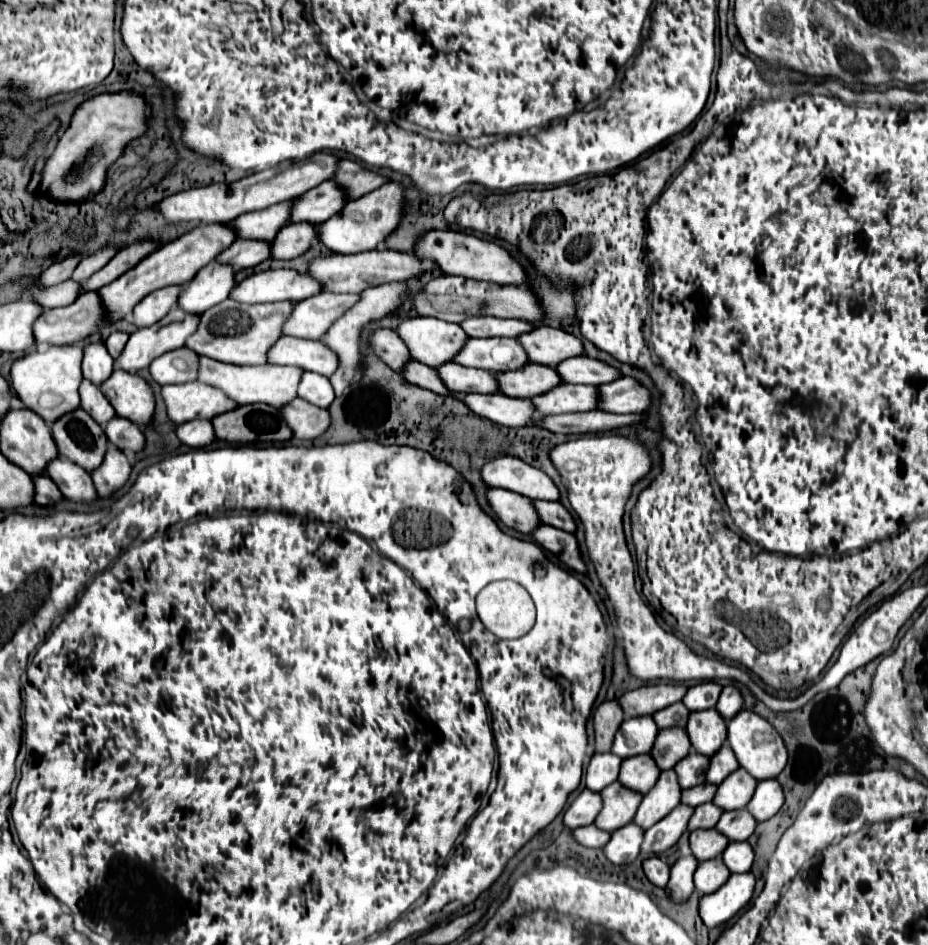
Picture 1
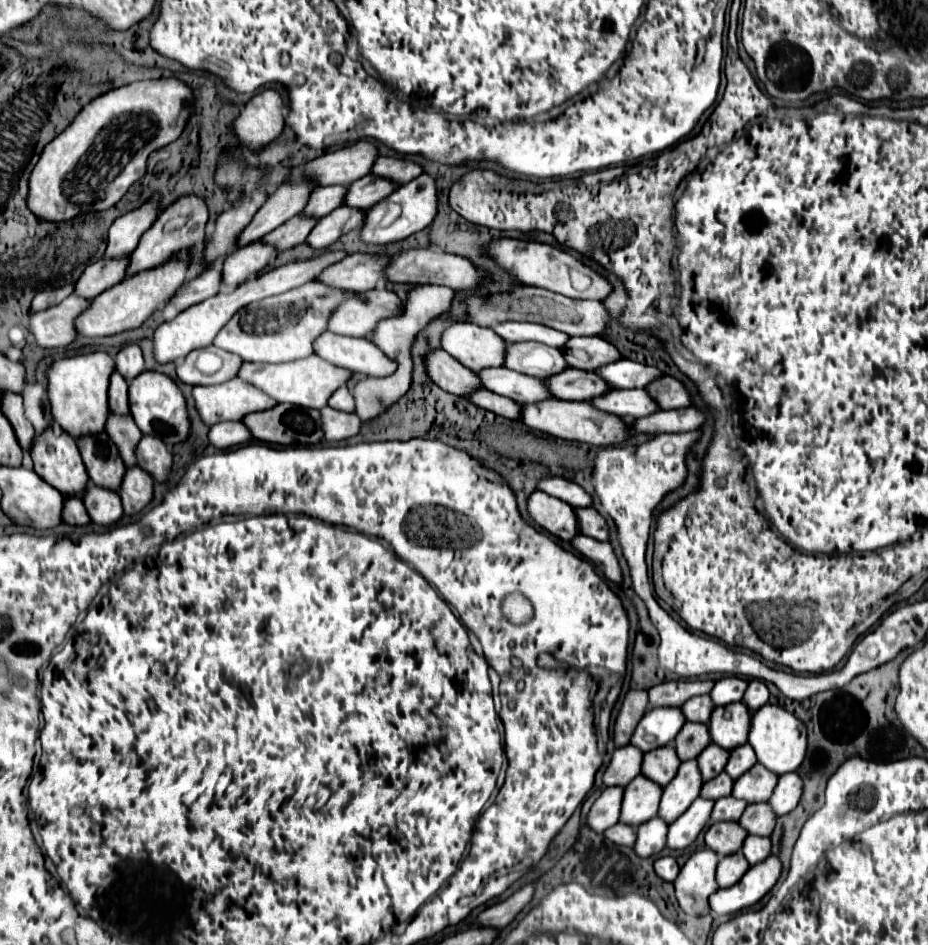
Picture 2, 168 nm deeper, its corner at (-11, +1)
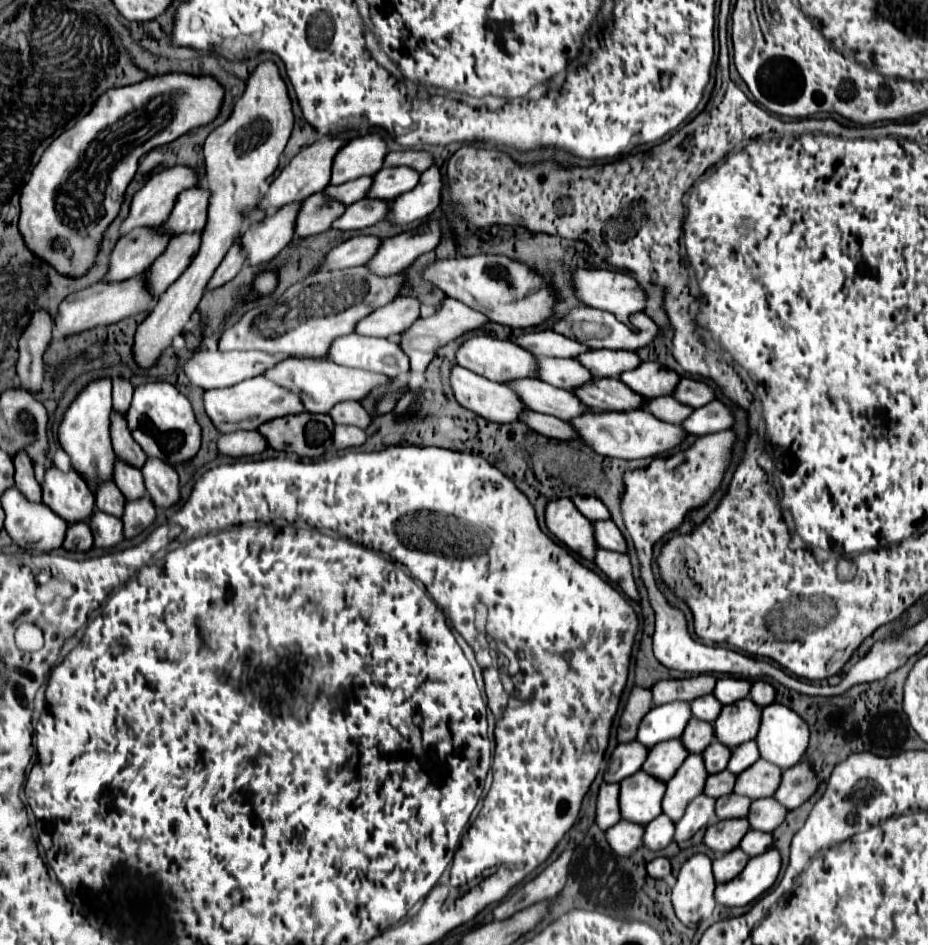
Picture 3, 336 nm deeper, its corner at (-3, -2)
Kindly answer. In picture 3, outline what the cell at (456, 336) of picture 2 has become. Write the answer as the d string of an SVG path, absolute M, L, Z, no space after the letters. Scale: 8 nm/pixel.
M472 336L460 346L456 360L460 366L464 366L484 378L490 378L494 382L502 382L502 384L520 380L520 378L538 378L536 356L510 340L496 340L490 336Z

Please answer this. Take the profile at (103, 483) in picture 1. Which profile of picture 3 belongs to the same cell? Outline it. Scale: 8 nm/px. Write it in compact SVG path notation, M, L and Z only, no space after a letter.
M140 498L136 502L126 502L126 510L124 510L124 516L122 516L124 536L128 540L136 538L154 520L156 520L156 508L154 508L150 498Z

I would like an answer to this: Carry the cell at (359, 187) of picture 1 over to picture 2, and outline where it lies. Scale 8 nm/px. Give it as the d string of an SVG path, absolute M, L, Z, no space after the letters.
M378 157L370 169L370 173L390 179L396 185L404 185L418 177L422 173L420 165L406 161L406 159L394 159L394 157Z

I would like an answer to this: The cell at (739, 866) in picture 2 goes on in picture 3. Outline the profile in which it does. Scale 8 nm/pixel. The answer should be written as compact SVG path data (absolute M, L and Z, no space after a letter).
M736 848L724 856L718 856L714 860L714 878L716 882L728 882L732 878L736 878L744 866L748 864L750 856L742 850L742 848Z

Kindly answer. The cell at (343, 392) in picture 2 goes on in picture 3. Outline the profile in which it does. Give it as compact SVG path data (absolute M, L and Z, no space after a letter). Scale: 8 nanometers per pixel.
M340 402L330 410L330 416L334 424L360 426L362 430L366 430L372 424L372 416L362 408L360 402Z

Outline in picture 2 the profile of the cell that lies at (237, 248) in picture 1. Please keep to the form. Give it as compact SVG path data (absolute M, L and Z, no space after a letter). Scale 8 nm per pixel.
M296 215L288 223L282 223L278 229L274 229L270 235L264 235L260 241L272 245L276 253L292 249L304 243L308 231L312 231L312 223L316 223L316 219L300 219L300 215Z

